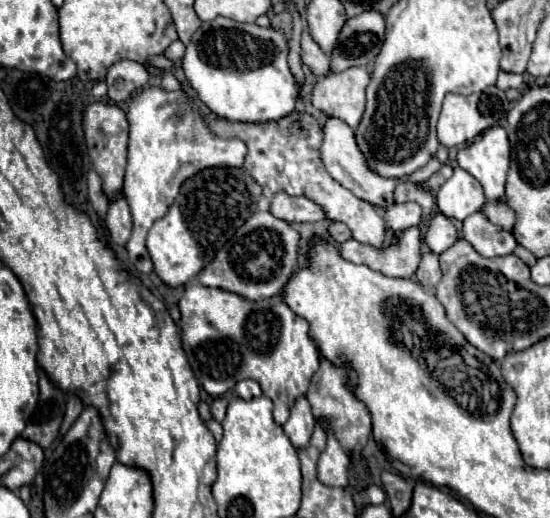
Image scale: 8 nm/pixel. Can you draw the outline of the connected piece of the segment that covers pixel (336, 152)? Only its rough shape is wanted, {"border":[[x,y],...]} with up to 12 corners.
{"border":[[320,127],[326,171],[374,207],[394,203],[396,179],[370,171],[352,127]]}

